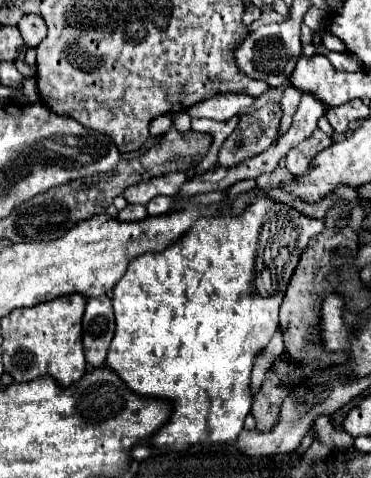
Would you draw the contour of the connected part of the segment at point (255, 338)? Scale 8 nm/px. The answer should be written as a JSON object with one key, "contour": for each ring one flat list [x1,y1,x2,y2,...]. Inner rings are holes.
{"contour":[[259,195,259,199,251,201,251,205,247,205,241,215,225,215,225,213,217,213,211,217,199,217,193,227,189,231,185,231,185,235,181,235,175,243,171,243,169,247,165,247,163,251,151,251,151,253,143,253,141,257,135,257,129,267,127,273,123,275,123,279,113,287,113,309,115,309,115,337,113,343,109,347,107,353,107,361,105,365,111,367,135,393,139,395,147,395,147,397,165,397,173,403,173,417,171,421,161,427,161,431,157,431,157,435,151,437,151,443,155,447,171,447,171,449,183,449,189,447,193,443,213,443,213,441,223,441,223,443,231,443,237,439,237,435,243,429,243,421,251,411,251,391,249,391,249,379,251,379,251,367,255,363,255,355,267,347,267,343,271,341,275,329,279,327,279,307,283,303,287,285,291,281,291,275,295,273,295,267,299,265,301,253,307,247,307,241,315,235,319,235,319,231,323,231,323,221,319,219,311,219,303,213,299,213,297,209,273,201,269,195]]}

